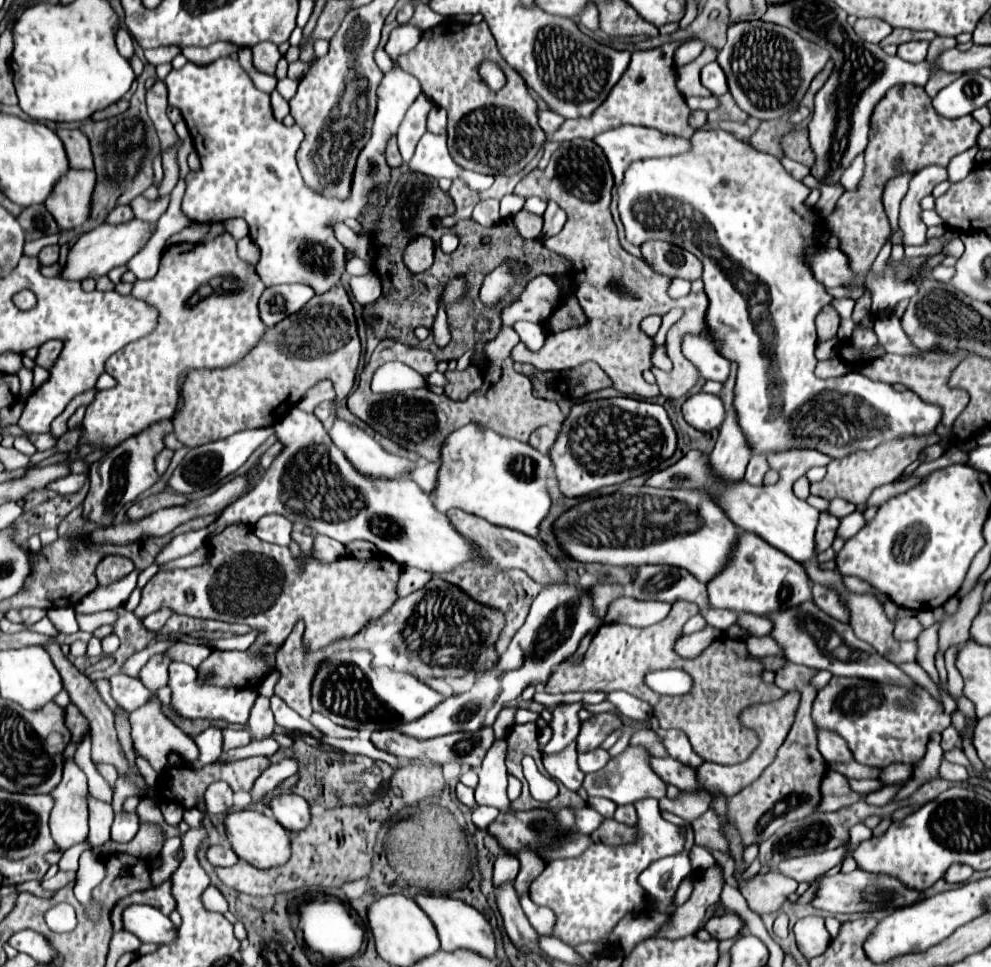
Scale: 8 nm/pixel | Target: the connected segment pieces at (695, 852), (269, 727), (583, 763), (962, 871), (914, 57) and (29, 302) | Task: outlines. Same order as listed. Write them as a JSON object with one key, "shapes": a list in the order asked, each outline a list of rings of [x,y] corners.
{"shapes":[[[[701,846],[691,848],[691,866],[695,872],[705,872],[713,864],[715,864],[715,858],[711,856],[709,850],[705,850]]],[[[257,696],[253,708],[251,708],[251,716],[249,716],[249,726],[251,726],[251,736],[253,740],[261,740],[265,736],[271,736],[275,730],[275,720],[273,720],[273,712],[269,708],[269,698],[265,696]]],[[[591,750],[587,754],[579,754],[579,768],[587,774],[587,772],[597,772],[601,770],[607,762],[609,762],[609,752],[605,750]]],[[[951,864],[951,868],[947,868],[947,872],[943,874],[943,880],[945,880],[945,882],[951,882],[951,884],[959,884],[959,882],[967,882],[971,874],[973,874],[971,866]]],[[[907,42],[907,44],[901,44],[899,50],[897,50],[897,56],[901,60],[907,60],[911,64],[917,64],[917,62],[923,62],[925,56],[927,56],[927,42]]],[[[23,290],[23,292],[19,292],[19,294],[15,294],[15,298],[13,298],[13,302],[15,302],[15,306],[19,308],[19,310],[31,310],[31,308],[35,308],[35,304],[37,304],[37,298],[35,298],[35,294],[33,292],[27,292],[27,290]]]]}

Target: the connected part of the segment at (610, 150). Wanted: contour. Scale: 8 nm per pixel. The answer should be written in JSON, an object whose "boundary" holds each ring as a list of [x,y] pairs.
{"boundary":[[[621,126],[621,128],[613,128],[609,132],[603,132],[595,138],[595,142],[603,148],[607,160],[609,160],[609,166],[615,174],[615,184],[619,186],[621,180],[623,180],[623,172],[627,170],[627,166],[633,162],[633,160],[639,160],[639,158],[653,158],[653,156],[677,156],[677,154],[683,154],[691,148],[691,142],[685,140],[685,138],[677,138],[677,136],[669,136],[669,134],[661,134],[657,130],[651,130],[651,128],[643,128],[643,126],[637,126],[637,128],[629,128],[629,126]]]}

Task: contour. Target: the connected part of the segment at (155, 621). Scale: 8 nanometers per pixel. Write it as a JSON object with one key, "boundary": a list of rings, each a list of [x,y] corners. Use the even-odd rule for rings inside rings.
{"boundary":[[[163,608],[163,610],[157,610],[157,612],[149,614],[147,618],[143,618],[143,624],[145,624],[145,628],[147,628],[147,630],[157,632],[157,630],[161,630],[161,628],[163,628],[163,624],[167,622],[167,618],[169,618],[169,610],[167,610],[167,608]]]}

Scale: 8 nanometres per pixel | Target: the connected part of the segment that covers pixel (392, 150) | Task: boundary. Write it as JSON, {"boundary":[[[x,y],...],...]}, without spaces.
{"boundary":[[[391,136],[389,142],[387,142],[387,148],[385,148],[385,158],[387,158],[387,164],[389,166],[401,166],[401,154],[397,150],[397,138]]]}

